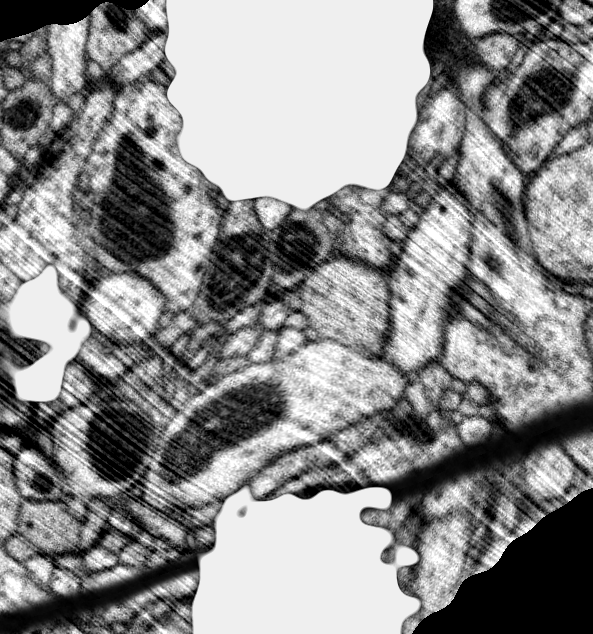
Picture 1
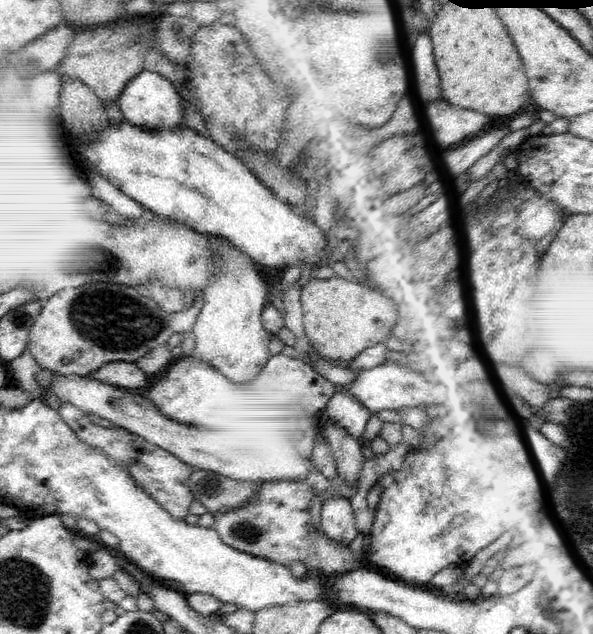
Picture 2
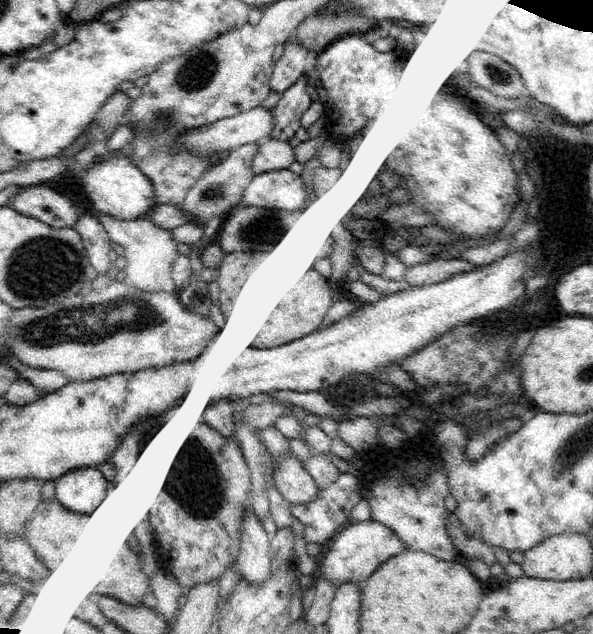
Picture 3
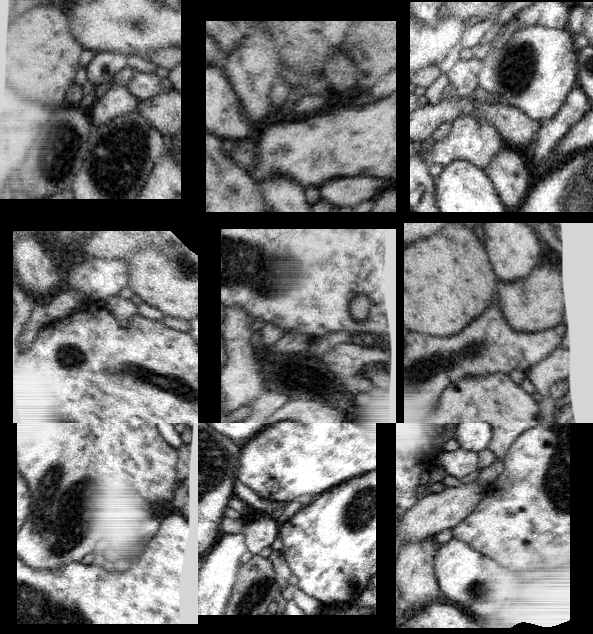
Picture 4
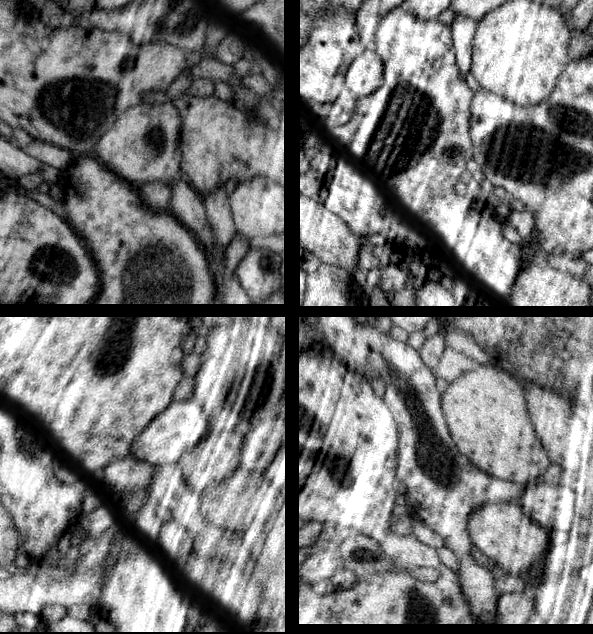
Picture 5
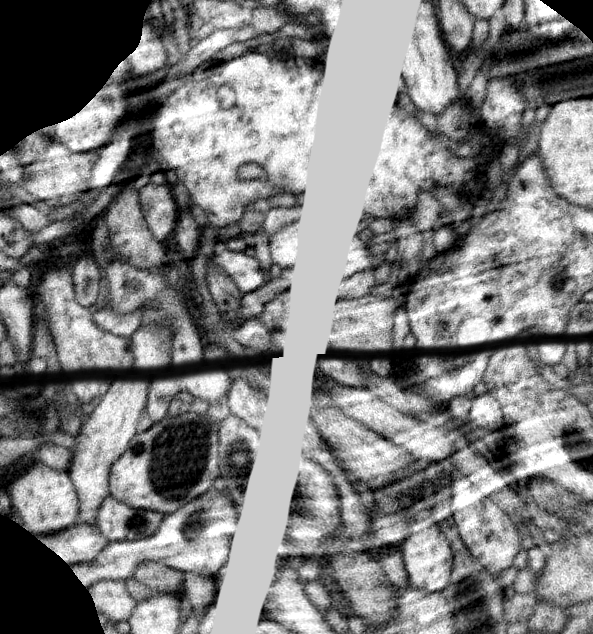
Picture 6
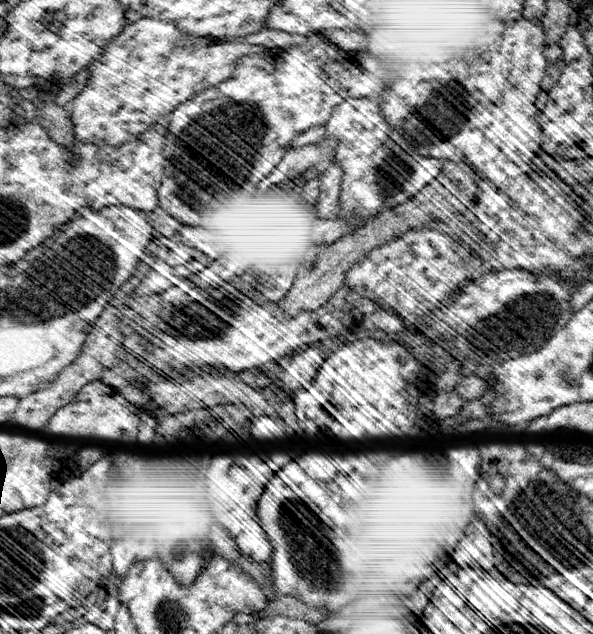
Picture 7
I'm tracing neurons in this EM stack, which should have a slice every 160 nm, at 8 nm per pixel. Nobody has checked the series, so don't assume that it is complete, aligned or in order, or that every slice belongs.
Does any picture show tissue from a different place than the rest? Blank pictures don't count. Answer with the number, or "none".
7

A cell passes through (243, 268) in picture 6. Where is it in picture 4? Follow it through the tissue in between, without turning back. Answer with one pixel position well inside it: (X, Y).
(460, 462)

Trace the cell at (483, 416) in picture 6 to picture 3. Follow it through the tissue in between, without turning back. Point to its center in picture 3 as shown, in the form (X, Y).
(293, 484)

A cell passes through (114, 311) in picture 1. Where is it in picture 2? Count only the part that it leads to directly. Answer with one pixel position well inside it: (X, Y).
(193, 393)

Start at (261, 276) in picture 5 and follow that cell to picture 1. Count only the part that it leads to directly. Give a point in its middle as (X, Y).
(35, 478)

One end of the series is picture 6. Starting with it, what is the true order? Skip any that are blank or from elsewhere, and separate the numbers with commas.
6, 2, 3, 1, 4, 5

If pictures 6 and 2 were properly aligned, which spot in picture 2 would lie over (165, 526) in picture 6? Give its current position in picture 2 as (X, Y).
(53, 286)

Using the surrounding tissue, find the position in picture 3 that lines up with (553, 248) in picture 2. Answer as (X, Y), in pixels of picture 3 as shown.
(539, 396)

